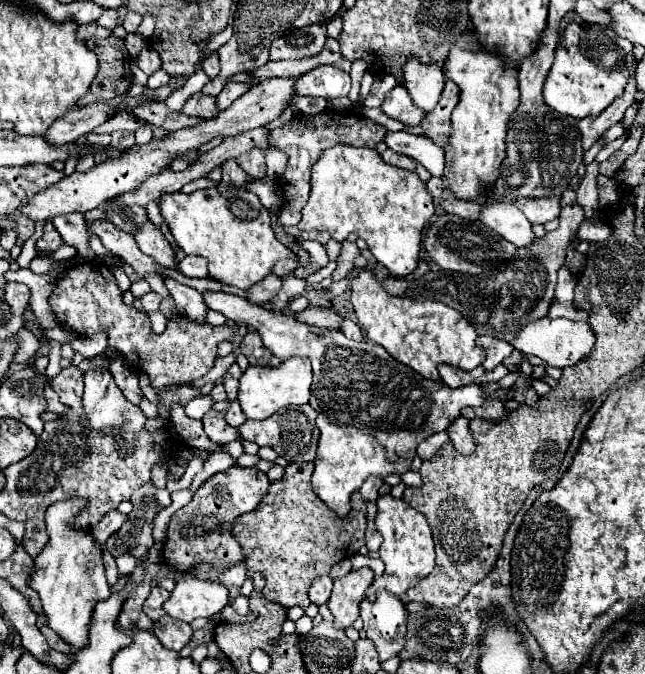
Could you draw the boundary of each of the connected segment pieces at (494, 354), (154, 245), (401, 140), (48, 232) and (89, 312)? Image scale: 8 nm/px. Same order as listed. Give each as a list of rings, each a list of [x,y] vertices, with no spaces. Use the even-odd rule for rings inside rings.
[[[481,336],[477,340],[477,344],[485,350],[487,358],[481,366],[487,368],[487,370],[493,370],[497,364],[501,364],[513,352],[513,346],[509,342],[503,342],[503,340],[493,338],[493,336]]]
[[[151,222],[139,226],[139,232],[135,234],[135,240],[137,240],[141,252],[151,256],[157,264],[163,264],[165,268],[179,272],[179,264],[175,262],[175,250],[165,240],[163,232],[159,228],[155,228]]]
[[[387,132],[385,144],[399,154],[405,154],[419,164],[423,164],[433,176],[443,176],[445,166],[445,152],[429,138],[415,136],[409,132]]]
[[[47,222],[43,226],[43,236],[35,242],[37,250],[57,250],[61,244],[63,244],[63,240],[61,240],[59,232],[55,230],[55,226],[51,222]]]
[[[97,258],[69,268],[55,282],[49,304],[63,328],[69,328],[77,334],[95,334],[105,330],[109,334],[109,346],[119,350],[133,370],[149,374],[151,384],[157,388],[189,384],[203,378],[215,364],[219,342],[233,338],[233,328],[227,324],[195,324],[181,315],[168,320],[165,332],[153,334],[147,314],[141,314],[123,302],[111,268]]]

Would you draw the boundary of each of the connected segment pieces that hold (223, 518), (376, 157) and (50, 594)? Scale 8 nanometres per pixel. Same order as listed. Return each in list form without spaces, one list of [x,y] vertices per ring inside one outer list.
[[[231,466],[227,472],[215,474],[193,494],[193,500],[171,516],[167,542],[163,546],[163,564],[177,572],[191,572],[201,564],[213,566],[217,572],[245,562],[239,542],[231,534],[231,524],[241,514],[253,512],[269,488],[269,478],[257,468]]]
[[[337,144],[333,148],[327,148],[311,168],[311,196],[303,208],[303,218],[297,226],[299,230],[325,228],[331,234],[331,238],[335,238],[337,242],[343,242],[351,234],[359,236],[367,242],[377,262],[389,268],[395,276],[403,276],[403,274],[411,274],[417,268],[417,258],[421,252],[421,232],[425,222],[433,214],[435,214],[433,198],[415,172],[389,166],[387,162],[383,162],[377,150]]]
[[[65,500],[55,502],[47,508],[47,532],[49,544],[35,558],[35,570],[31,574],[29,586],[39,592],[43,612],[49,620],[49,626],[61,636],[65,644],[71,646],[73,652],[85,648],[89,644],[89,624],[93,618],[95,604],[109,598],[109,584],[103,572],[101,548],[95,544],[89,532],[75,532],[69,526],[69,520],[83,510],[85,500]]]

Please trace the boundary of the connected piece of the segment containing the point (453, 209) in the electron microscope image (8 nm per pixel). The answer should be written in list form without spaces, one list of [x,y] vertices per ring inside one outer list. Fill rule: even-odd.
[[[449,196],[447,200],[441,200],[441,206],[447,210],[447,212],[451,212],[451,214],[457,214],[457,216],[461,216],[461,218],[475,218],[477,220],[477,216],[479,216],[479,210],[481,210],[481,204],[479,202],[475,202],[475,200],[471,200],[471,202],[467,202],[467,200],[459,200],[459,198],[455,198],[455,196]]]

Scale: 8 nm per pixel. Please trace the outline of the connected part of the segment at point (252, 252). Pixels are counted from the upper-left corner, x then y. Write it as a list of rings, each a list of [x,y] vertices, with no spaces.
[[[215,188],[197,190],[193,194],[173,192],[159,198],[159,208],[185,254],[205,256],[209,260],[209,276],[223,284],[249,290],[271,272],[271,266],[279,258],[295,258],[295,254],[275,238],[269,210],[247,190],[237,188],[231,190],[231,194]]]

